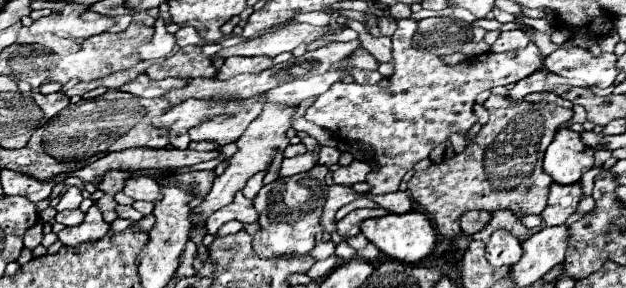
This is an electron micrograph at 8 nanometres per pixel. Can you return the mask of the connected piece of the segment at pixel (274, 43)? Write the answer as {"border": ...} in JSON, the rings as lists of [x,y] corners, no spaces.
{"border":[[[290,24],[290,26],[284,26],[276,32],[252,38],[244,44],[224,48],[216,56],[222,56],[222,58],[228,58],[228,56],[256,56],[256,54],[276,56],[280,52],[292,52],[300,44],[312,44],[312,42],[332,34],[332,30],[334,30],[332,24],[328,24],[324,28],[318,28],[318,26],[312,26],[312,24]]]}

